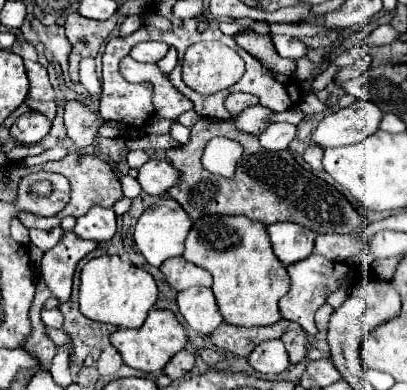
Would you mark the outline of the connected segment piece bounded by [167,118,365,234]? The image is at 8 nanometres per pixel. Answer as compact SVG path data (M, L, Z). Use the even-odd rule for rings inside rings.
M201 118L191 128L191 140L185 146L167 150L169 162L181 172L181 182L169 190L169 196L175 198L191 220L199 220L209 214L243 214L251 220L263 222L265 226L275 222L295 222L307 228L313 228L319 234L349 234L365 226L363 216L353 210L347 198L335 190L325 180L301 168L287 150L269 152L261 148L259 138L235 128L233 120L213 120ZM213 136L225 136L233 140L243 140L245 152L243 160L237 164L233 178L221 178L211 172L205 172L201 166L201 154L205 144Z

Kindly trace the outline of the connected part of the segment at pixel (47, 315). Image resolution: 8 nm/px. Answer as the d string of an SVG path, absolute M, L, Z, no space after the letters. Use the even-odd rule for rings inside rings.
M59 308L53 310L41 310L41 320L47 328L63 328L63 316L59 312Z

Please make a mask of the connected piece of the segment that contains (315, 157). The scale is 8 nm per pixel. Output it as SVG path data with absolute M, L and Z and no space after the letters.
M315 144L307 146L303 158L305 158L305 162L313 168L313 172L323 172L323 164L321 164L321 148L315 148Z

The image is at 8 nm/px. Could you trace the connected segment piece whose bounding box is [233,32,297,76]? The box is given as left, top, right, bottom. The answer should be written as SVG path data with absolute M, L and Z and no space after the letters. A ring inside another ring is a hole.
M239 32L233 36L233 40L247 50L251 56L255 56L267 70L275 72L275 74L285 74L291 76L293 70L297 68L295 60L287 60L281 58L277 54L277 50L273 48L271 36L269 34L257 34L257 32Z

